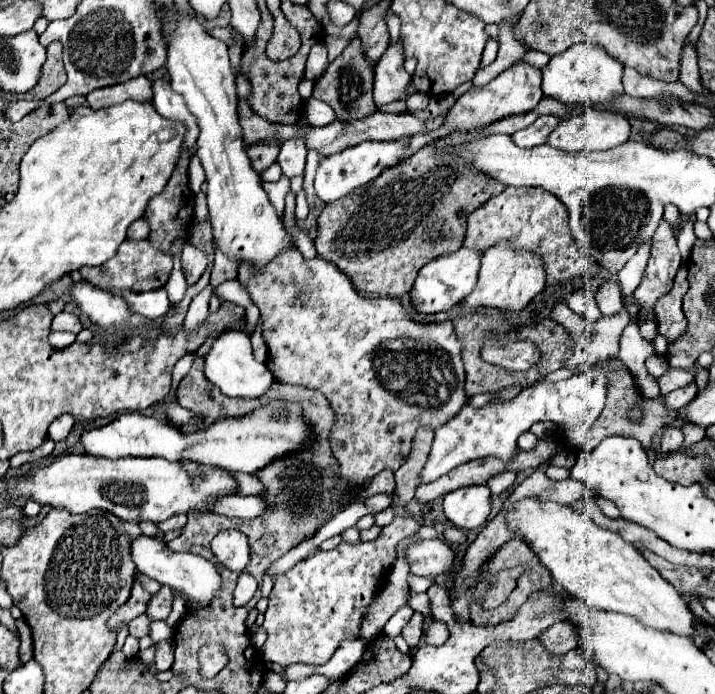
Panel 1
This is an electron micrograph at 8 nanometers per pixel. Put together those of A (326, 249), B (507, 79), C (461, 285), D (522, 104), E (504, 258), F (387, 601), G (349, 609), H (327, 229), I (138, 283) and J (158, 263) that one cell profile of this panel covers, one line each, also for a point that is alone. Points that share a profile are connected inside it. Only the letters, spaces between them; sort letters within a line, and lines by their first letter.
A H
B D
C
E
F
G
I J

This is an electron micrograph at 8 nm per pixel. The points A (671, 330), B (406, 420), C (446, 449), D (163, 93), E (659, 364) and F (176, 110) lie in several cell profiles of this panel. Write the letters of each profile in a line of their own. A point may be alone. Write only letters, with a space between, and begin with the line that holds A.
A
B
C
D F
E

